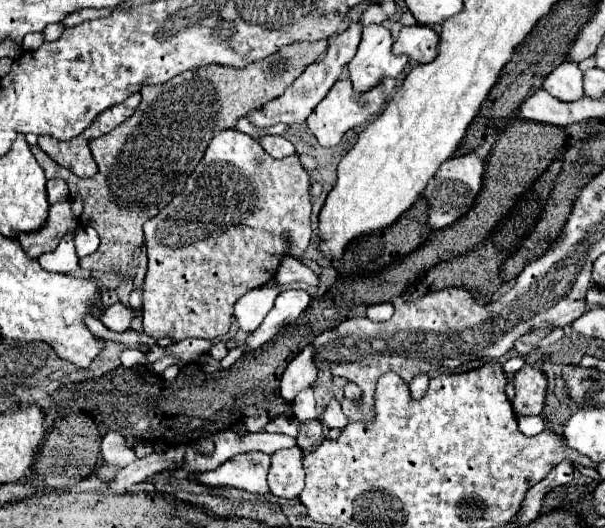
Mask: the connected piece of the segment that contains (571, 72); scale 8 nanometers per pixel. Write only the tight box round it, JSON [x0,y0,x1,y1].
[543,61,583,101]

